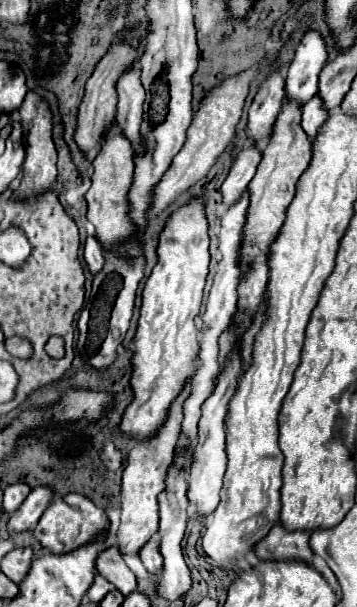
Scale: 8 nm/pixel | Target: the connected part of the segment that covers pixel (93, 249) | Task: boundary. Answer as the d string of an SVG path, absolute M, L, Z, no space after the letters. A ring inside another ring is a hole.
M95 236L87 238L87 244L85 244L85 262L87 262L89 272L93 276L103 268L103 250L101 250L99 242L95 240Z

